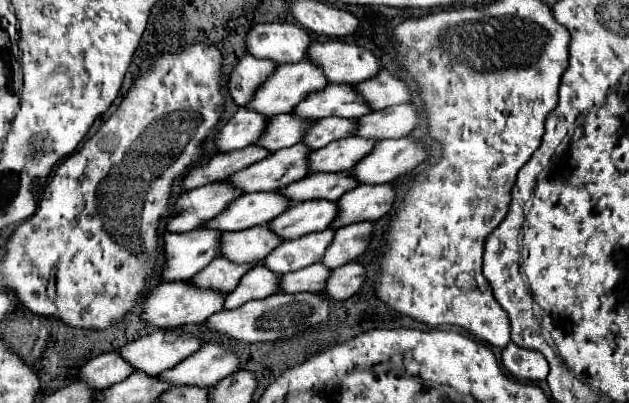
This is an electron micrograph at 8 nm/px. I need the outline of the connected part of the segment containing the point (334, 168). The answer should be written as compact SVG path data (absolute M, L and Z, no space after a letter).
M343 138L339 142L331 142L325 148L311 152L311 172L347 172L351 170L363 156L371 154L377 140L373 138Z

